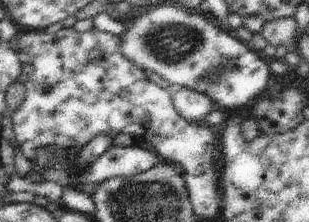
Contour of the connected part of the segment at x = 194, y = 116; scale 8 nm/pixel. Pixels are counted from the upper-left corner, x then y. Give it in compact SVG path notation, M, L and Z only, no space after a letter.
M173 89L173 107L179 113L179 117L183 117L189 123L205 123L209 113L211 113L211 105L213 101L209 101L209 97L205 97L203 93L197 93L193 89Z

